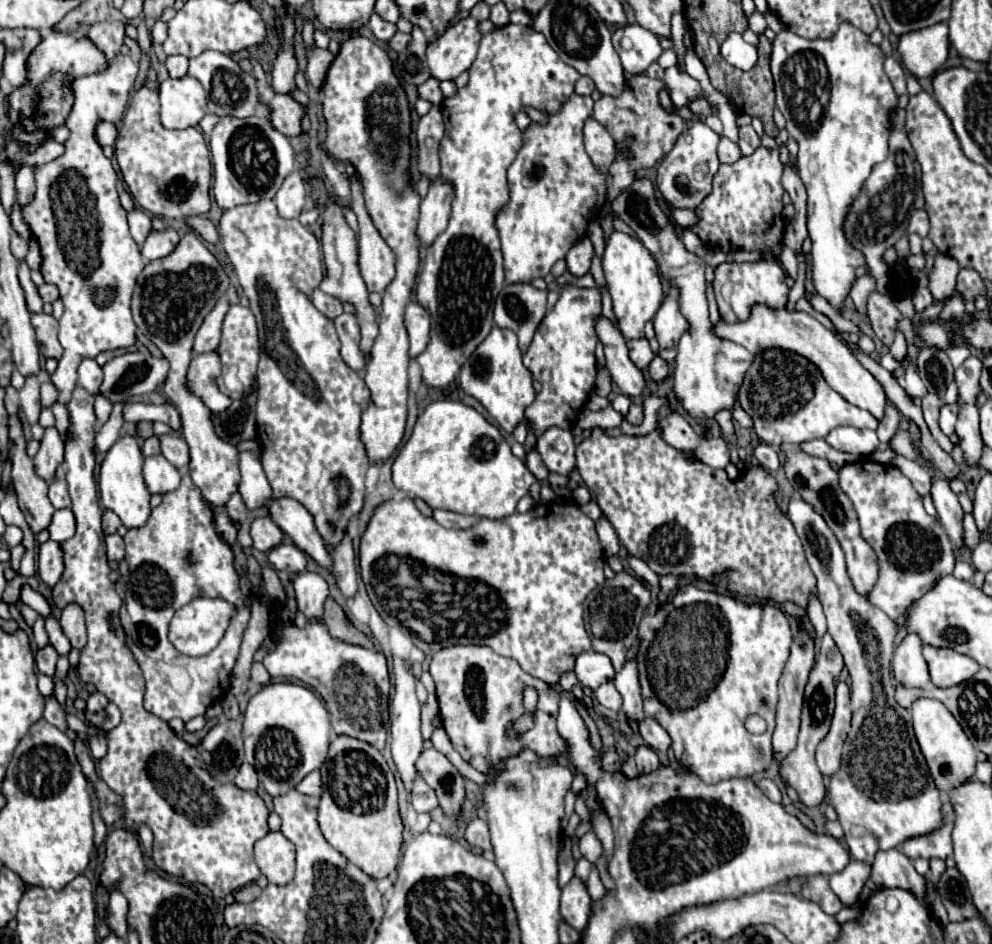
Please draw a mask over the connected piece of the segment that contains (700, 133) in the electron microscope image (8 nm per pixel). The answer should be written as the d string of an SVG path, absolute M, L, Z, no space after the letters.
M695 121L689 125L689 129L685 129L679 135L675 147L663 157L657 169L657 187L673 207L695 209L711 193L711 181L719 169L717 159L719 139L721 137L713 129L709 129L703 121Z

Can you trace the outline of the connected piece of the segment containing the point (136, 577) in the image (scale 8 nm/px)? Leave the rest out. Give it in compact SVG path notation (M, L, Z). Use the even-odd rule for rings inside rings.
M187 473L177 491L163 495L161 505L151 511L151 517L143 527L127 531L125 545L127 555L119 563L121 577L117 581L117 591L137 629L129 635L127 645L145 675L145 709L163 721L173 717L189 721L203 715L207 707L229 691L231 671L239 657L243 631L249 623L249 607L239 589L239 575L233 567L233 551L223 539L219 539L213 511ZM197 597L225 599L235 607L235 613L227 633L211 653L189 657L179 653L167 639L167 625L177 609Z

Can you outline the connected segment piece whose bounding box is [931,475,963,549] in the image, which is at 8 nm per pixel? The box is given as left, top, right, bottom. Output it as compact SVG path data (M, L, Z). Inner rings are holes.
M941 475L931 477L931 497L933 505L937 509L937 517L947 531L949 539L953 539L953 545L961 549L963 545L963 509L959 505L957 495L951 491L949 481Z

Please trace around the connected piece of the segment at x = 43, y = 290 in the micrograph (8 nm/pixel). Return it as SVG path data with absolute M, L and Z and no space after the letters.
M45 283L45 285L37 287L37 289L39 289L39 295L41 295L41 299L43 299L45 303L53 303L55 299L59 299L59 289L57 289L55 285Z

